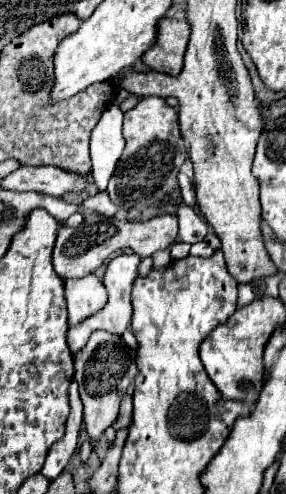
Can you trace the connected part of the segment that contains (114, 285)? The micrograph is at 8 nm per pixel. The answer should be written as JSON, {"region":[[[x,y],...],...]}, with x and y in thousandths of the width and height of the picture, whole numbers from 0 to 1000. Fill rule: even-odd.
{"region":[[[420,514],[406,522],[385,526],[371,555],[364,555],[364,579],[378,587],[378,611],[371,619],[322,636],[315,644],[280,652],[266,660],[241,662],[234,672],[234,692],[255,717],[276,713],[301,696],[304,686],[336,668],[371,668],[385,676],[420,680],[448,660],[455,660],[455,640],[462,640],[462,615],[455,615],[455,591],[462,591],[462,571],[483,559],[483,534],[490,534],[490,518],[476,514]]]}

